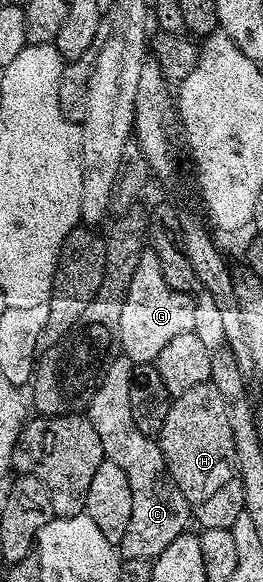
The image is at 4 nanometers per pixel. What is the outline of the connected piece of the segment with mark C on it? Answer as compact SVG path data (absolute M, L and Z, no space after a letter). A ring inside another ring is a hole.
M125 356L112 360L112 364L106 369L106 375L102 377L92 396L88 417L92 428L96 428L96 436L100 436L100 444L106 453L105 461L120 464L120 468L124 468L124 476L128 476L128 485L132 487L132 520L128 520L128 532L124 532L124 540L120 543L121 557L153 560L160 556L160 552L164 552L164 548L168 548L168 544L172 544L172 540L176 540L176 536L187 533L189 526L186 525L191 525L192 515L188 500L184 500L184 492L180 492L180 488L168 472L168 464L157 441L151 435L140 432L140 428L136 428L136 420L132 420L130 385L134 367L135 363Z

